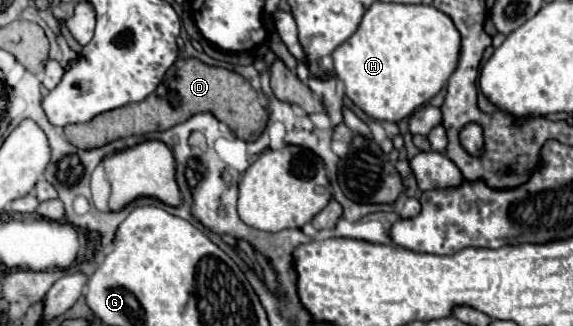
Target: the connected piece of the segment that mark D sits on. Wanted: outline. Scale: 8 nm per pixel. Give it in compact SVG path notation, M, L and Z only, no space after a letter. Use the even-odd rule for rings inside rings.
M179 59L165 73L159 89L155 89L155 95L147 97L147 101L123 105L83 125L67 125L65 135L69 143L73 143L77 149L97 149L115 139L123 139L131 135L145 135L151 131L167 131L187 121L195 113L209 113L209 111L219 121L227 123L229 129L243 141L259 139L269 119L269 113L265 107L265 95L255 91L247 79L243 79L241 75L233 71L221 69L221 67L209 67L197 59Z

